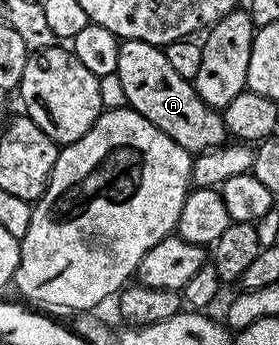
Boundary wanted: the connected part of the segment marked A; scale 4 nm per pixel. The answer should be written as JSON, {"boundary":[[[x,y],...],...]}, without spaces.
{"boundary":[[[124,40],[119,43],[118,49],[120,58],[116,74],[120,78],[120,86],[124,86],[124,98],[129,107],[148,118],[148,122],[152,122],[191,154],[219,147],[227,139],[221,111],[209,108],[200,94],[196,94],[193,83],[180,78],[180,74],[172,70],[165,51],[159,45]]]}

